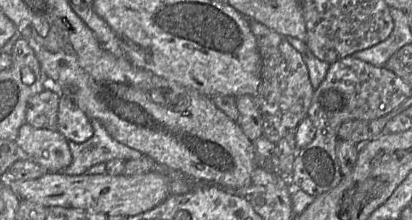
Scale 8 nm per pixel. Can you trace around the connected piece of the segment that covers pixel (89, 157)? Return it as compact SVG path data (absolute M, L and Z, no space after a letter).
M91 119L93 136L84 143L68 141L71 164L62 170L66 175L82 175L89 168L112 159L136 160L143 154L115 140L98 119Z

